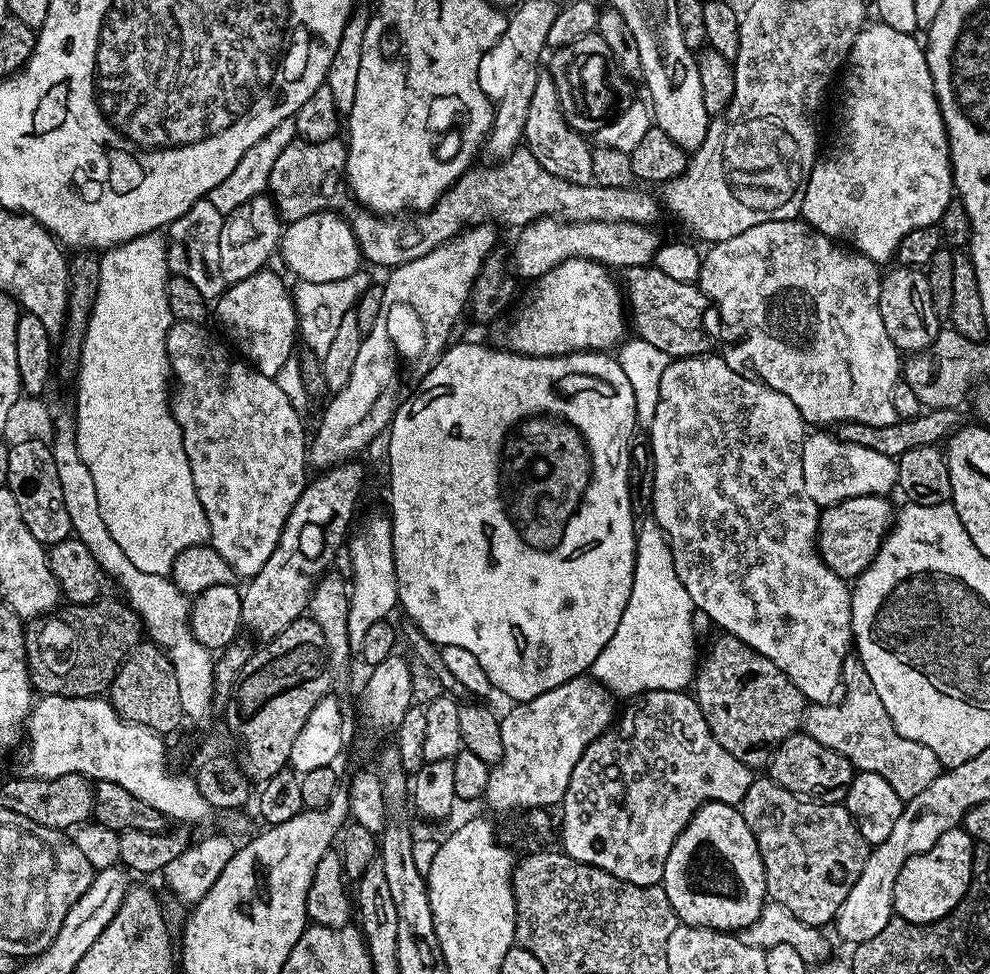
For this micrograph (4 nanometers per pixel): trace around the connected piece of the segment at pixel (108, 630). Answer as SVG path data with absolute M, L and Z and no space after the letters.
M105 598L95 604L68 604L59 609L60 616L49 614L27 625L24 650L28 655L28 674L33 689L45 696L99 697L112 687L112 680L124 657L130 655L142 640L140 616L127 602Z

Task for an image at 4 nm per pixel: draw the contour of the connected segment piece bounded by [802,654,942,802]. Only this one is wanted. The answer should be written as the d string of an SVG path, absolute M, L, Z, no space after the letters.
M855 654L844 659L839 700L840 704L812 704L805 711L802 728L810 738L822 742L822 746L830 746L830 750L838 750L838 754L850 761L853 769L882 774L882 778L894 786L894 794L905 802L922 794L922 790L940 776L942 765L934 750L922 746L922 742L902 738L902 734L896 732L890 714L886 714L886 706L882 706L882 698L878 698L878 690L874 690L870 682L870 674L866 674L864 664Z

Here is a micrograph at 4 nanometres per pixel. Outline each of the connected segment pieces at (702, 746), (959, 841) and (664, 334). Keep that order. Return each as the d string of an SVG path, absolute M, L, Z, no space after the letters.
M684 690L678 692L649 692L647 695L641 694L635 697L629 704L632 705L625 712L623 709L619 713L614 724L614 731L604 732L594 742L590 742L590 746L586 746L582 758L578 758L578 762L570 774L570 782L566 786L566 794L562 801L564 813L560 816L559 847L570 858L594 866L598 870L606 870L606 874L614 874L614 878L622 878L622 882L634 882L634 886L650 886L651 884L660 884L663 881L666 858L670 858L670 850L674 846L678 834L682 834L682 830L690 822L692 815L701 806L710 802L739 805L746 794L746 790L750 790L754 772L753 769L748 768L742 762L738 762L738 758L734 758L734 754L722 750L722 746L718 746L718 738L714 738L714 734L710 734L710 726L706 726L706 718L702 718L702 710L698 706L695 695Z
M963 827L952 828L930 850L911 856L898 870L898 882L894 882L895 915L911 924L933 924L947 912L954 910L958 902L966 894L972 877L972 849L974 841Z
M655 266L629 268L623 273L622 288L626 293L626 308L630 320L636 323L635 335L662 350L669 358L702 356L709 351L704 333L704 311L710 301L695 283L675 281Z

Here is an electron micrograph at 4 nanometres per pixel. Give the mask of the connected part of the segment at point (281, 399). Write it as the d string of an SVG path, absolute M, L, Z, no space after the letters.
M177 320L168 331L168 362L170 376L174 381L174 395L171 397L170 403L172 413L182 430L187 464L190 466L190 474L194 474L194 490L198 490L198 502L202 502L202 510L208 519L210 546L218 554L222 554L222 558L231 566L237 577L251 578L258 574L258 570L262 570L262 566L266 566L270 554L274 554L274 546L278 546L282 526L286 526L286 518L290 514L290 510L294 510L294 502L298 502L306 483L306 475L304 476L306 436L304 440L304 424L300 421L302 412L301 409L294 407L290 398L286 398L282 386L278 386L278 382L273 377L262 374L257 368L245 362L239 355L234 354L233 349L223 339L215 340L206 329L204 324Z

